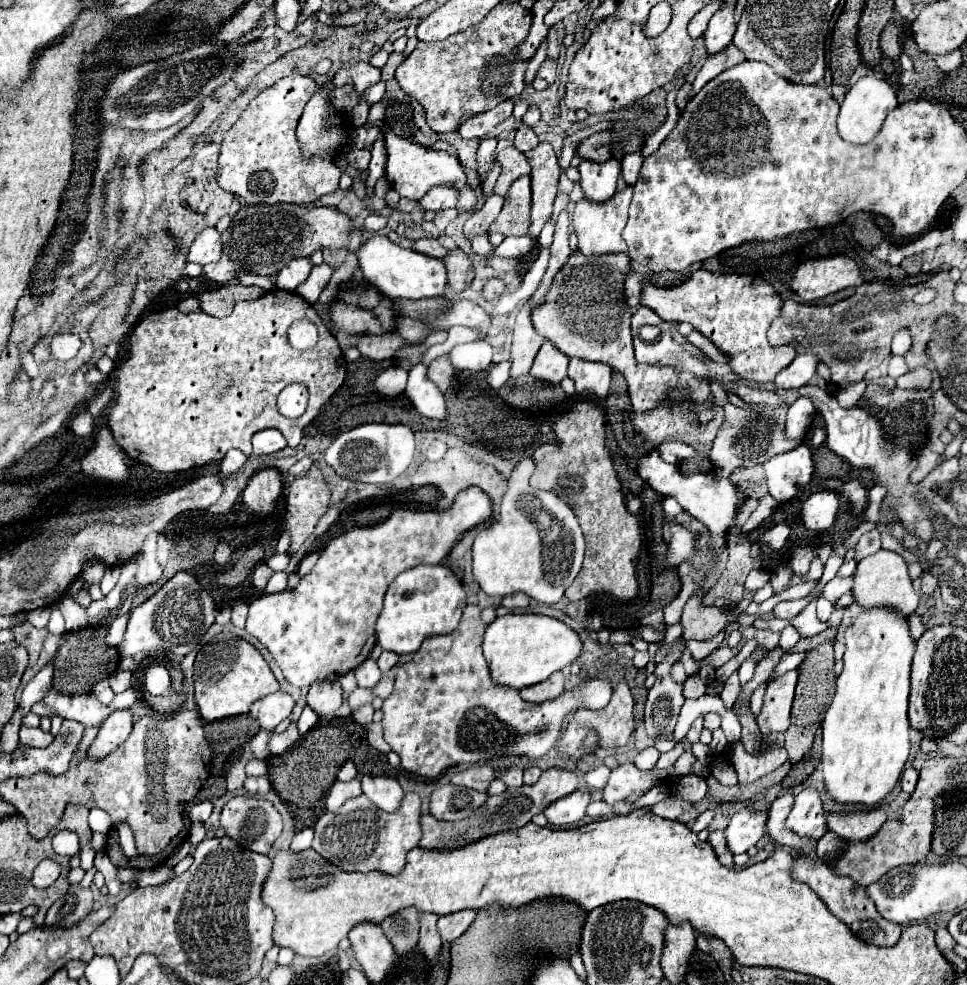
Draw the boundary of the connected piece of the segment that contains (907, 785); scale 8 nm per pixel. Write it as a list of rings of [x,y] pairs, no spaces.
[[[914,768],[904,770],[902,780],[900,780],[902,790],[904,790],[904,792],[908,792],[908,794],[912,794],[912,792],[914,792],[914,788],[916,788],[916,782],[918,782],[918,770],[914,770]]]

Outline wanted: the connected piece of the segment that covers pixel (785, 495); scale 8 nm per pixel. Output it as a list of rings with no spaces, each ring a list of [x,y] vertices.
[[[802,442],[794,450],[770,458],[762,466],[766,472],[768,492],[778,502],[788,502],[798,496],[814,476],[812,450],[806,442]]]

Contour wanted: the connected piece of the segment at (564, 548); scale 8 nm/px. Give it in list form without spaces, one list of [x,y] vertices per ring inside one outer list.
[[[526,458],[522,460],[508,478],[508,490],[502,496],[502,506],[498,518],[486,528],[480,530],[474,540],[474,578],[480,584],[480,588],[490,596],[508,596],[514,592],[524,592],[530,598],[544,602],[544,604],[556,604],[564,596],[564,590],[574,582],[582,568],[584,558],[584,536],[582,528],[576,520],[576,514],[572,508],[560,500],[554,492],[546,490],[534,490],[528,484],[528,478],[532,474],[530,468],[534,460]]]

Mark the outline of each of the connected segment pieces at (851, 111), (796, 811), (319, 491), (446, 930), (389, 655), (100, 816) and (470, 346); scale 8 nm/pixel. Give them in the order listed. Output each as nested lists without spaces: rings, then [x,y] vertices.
[[[864,76],[846,94],[846,100],[844,100],[844,104],[840,108],[840,116],[838,116],[838,132],[846,142],[868,144],[880,132],[888,112],[892,112],[896,106],[898,106],[896,94],[886,80],[880,80],[876,76]]]
[[[804,788],[794,798],[792,812],[786,820],[786,824],[798,834],[808,838],[822,838],[826,834],[826,820],[822,810],[820,792],[816,788]]]
[[[316,462],[306,476],[292,480],[286,492],[286,504],[284,530],[290,534],[288,556],[294,556],[330,506],[330,486]]]
[[[470,908],[442,916],[438,920],[438,932],[442,936],[442,942],[454,942],[462,932],[466,932],[466,928],[472,924],[474,916],[476,916],[476,912]]]
[[[382,652],[382,656],[378,658],[378,666],[380,666],[380,670],[386,674],[388,670],[392,670],[394,666],[396,666],[396,662],[398,662],[398,654],[396,652]]]
[[[92,808],[90,810],[90,828],[92,828],[92,832],[106,834],[112,828],[112,820],[110,820],[108,812],[104,812],[100,808]]]
[[[480,340],[480,344],[476,344],[476,341],[459,344],[448,356],[454,368],[480,372],[492,364],[492,346],[484,340]]]

